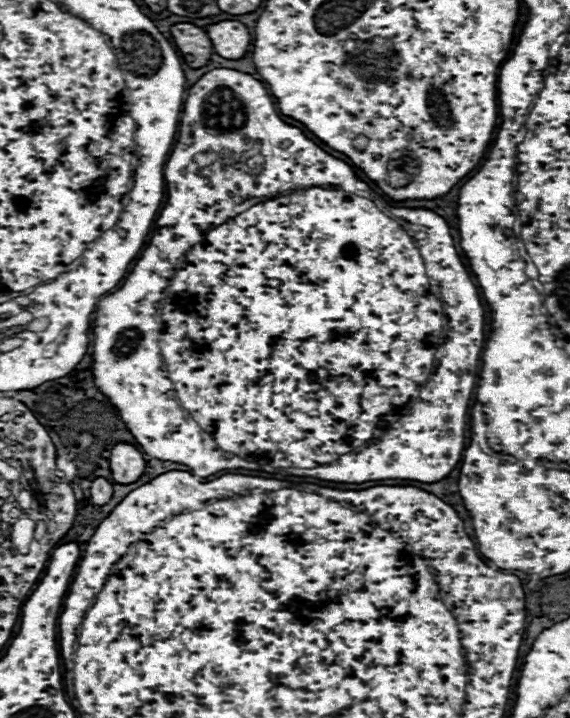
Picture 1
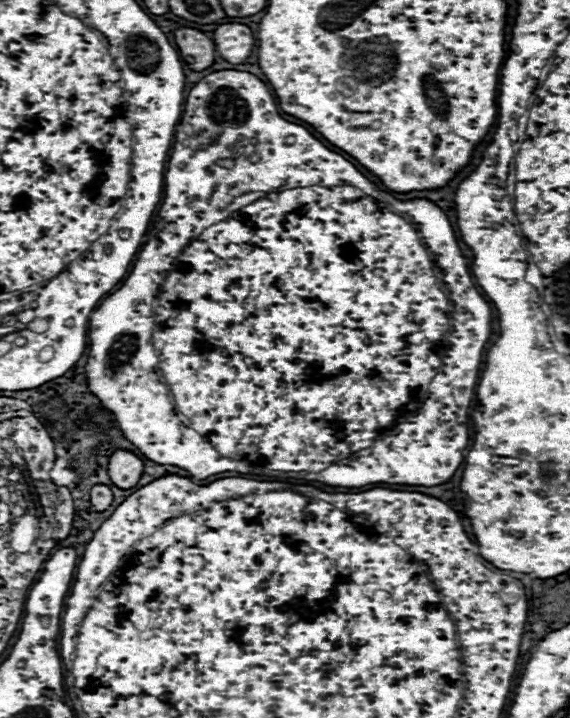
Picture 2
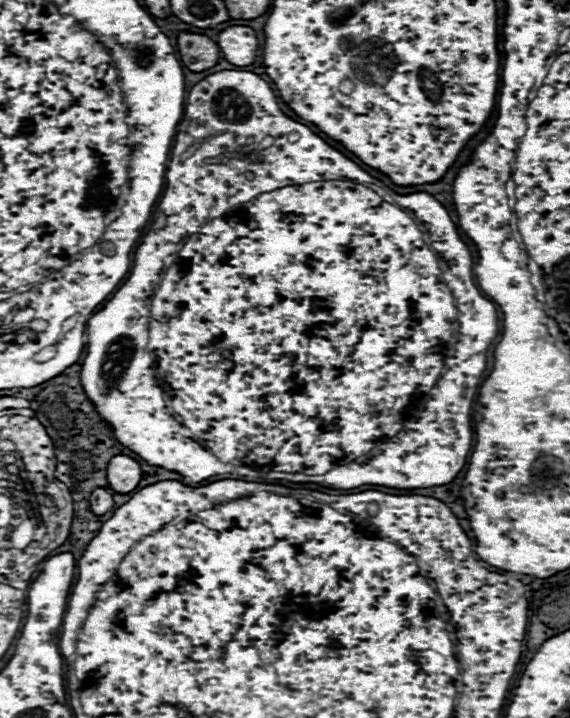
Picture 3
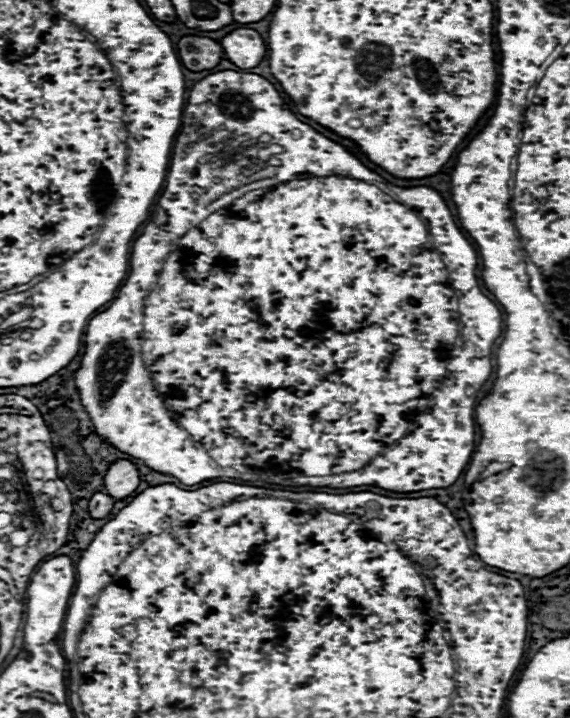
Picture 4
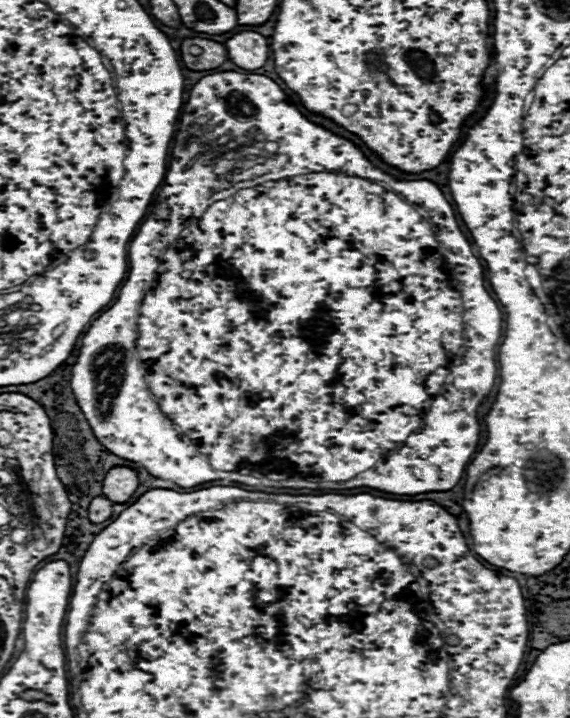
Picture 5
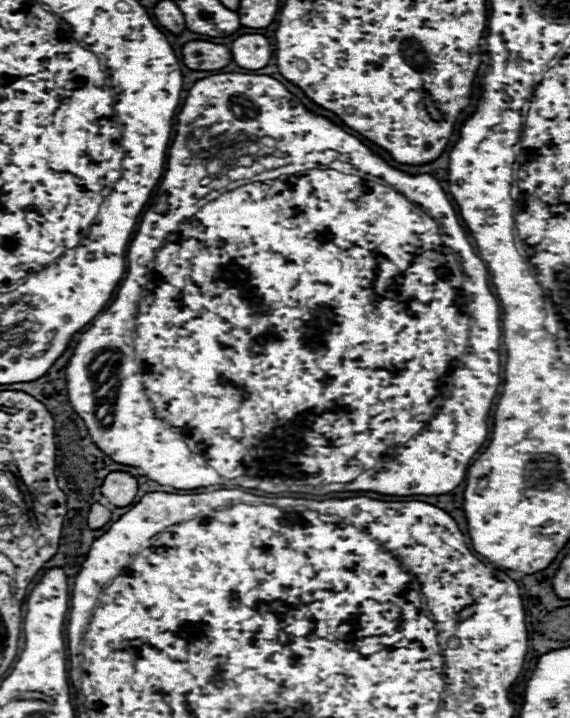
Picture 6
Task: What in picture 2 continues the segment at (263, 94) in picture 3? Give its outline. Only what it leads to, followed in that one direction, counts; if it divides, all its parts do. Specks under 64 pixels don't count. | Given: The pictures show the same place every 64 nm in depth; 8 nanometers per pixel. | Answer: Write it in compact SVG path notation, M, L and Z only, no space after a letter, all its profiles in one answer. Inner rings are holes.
M240 70L212 72L190 90L186 98L182 122L178 124L178 132L175 134L164 171L163 192L162 206L158 208L158 216L164 220L164 228L160 236L152 236L142 246L120 290L116 290L114 294L110 294L108 298L100 302L100 306L90 314L90 326L88 326L90 352L86 362L86 380L90 384L90 392L94 392L94 396L102 400L102 406L116 416L120 432L122 436L126 436L126 440L130 440L148 460L156 464L168 464L168 466L178 466L182 470L188 470L188 474L194 480L204 480L220 472L236 471L244 475L265 473L279 480L288 478L318 480L330 486L360 488L360 486L378 484L378 482L408 484L408 486L438 486L448 482L454 476L454 472L464 462L464 450L468 448L468 442L470 442L468 424L466 424L468 408L470 408L476 384L480 380L482 352L492 336L492 308L480 296L480 292L476 290L472 282L468 262L456 242L448 216L434 202L430 202L428 198L396 200L392 194L378 190L378 186L370 182L352 162L328 150L304 126L296 126L284 120L278 114L276 100L270 94L266 82L262 82L250 72L240 72ZM226 128L232 128L232 138L234 138L232 142L238 148L240 148L240 140L252 140L252 146L258 154L256 164L248 162L246 158L236 158L236 164L232 170L218 168L218 166L224 166L226 162L218 160L218 154L220 154L218 144L216 146L208 146L208 144L214 142L218 136L222 136ZM210 166L212 170L206 170ZM216 172L220 174L220 178L214 176ZM246 178L248 178L250 190L262 190L268 196L258 198L250 206L244 206L232 214L225 207L236 196L246 192ZM298 186L306 186L306 188L298 188ZM276 190L282 190L282 192L276 192ZM374 198L386 208L382 208ZM196 242L198 242L198 248L192 248L192 244ZM106 322L112 322L112 324L106 324Z

